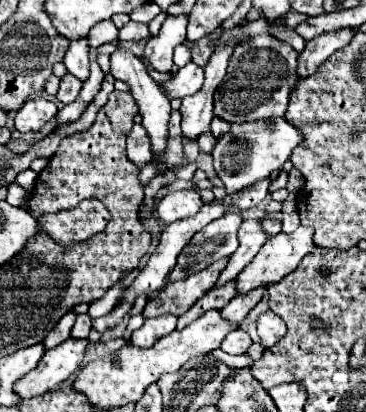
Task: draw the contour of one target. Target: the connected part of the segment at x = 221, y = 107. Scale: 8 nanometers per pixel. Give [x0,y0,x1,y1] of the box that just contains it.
[215,34,299,122]

